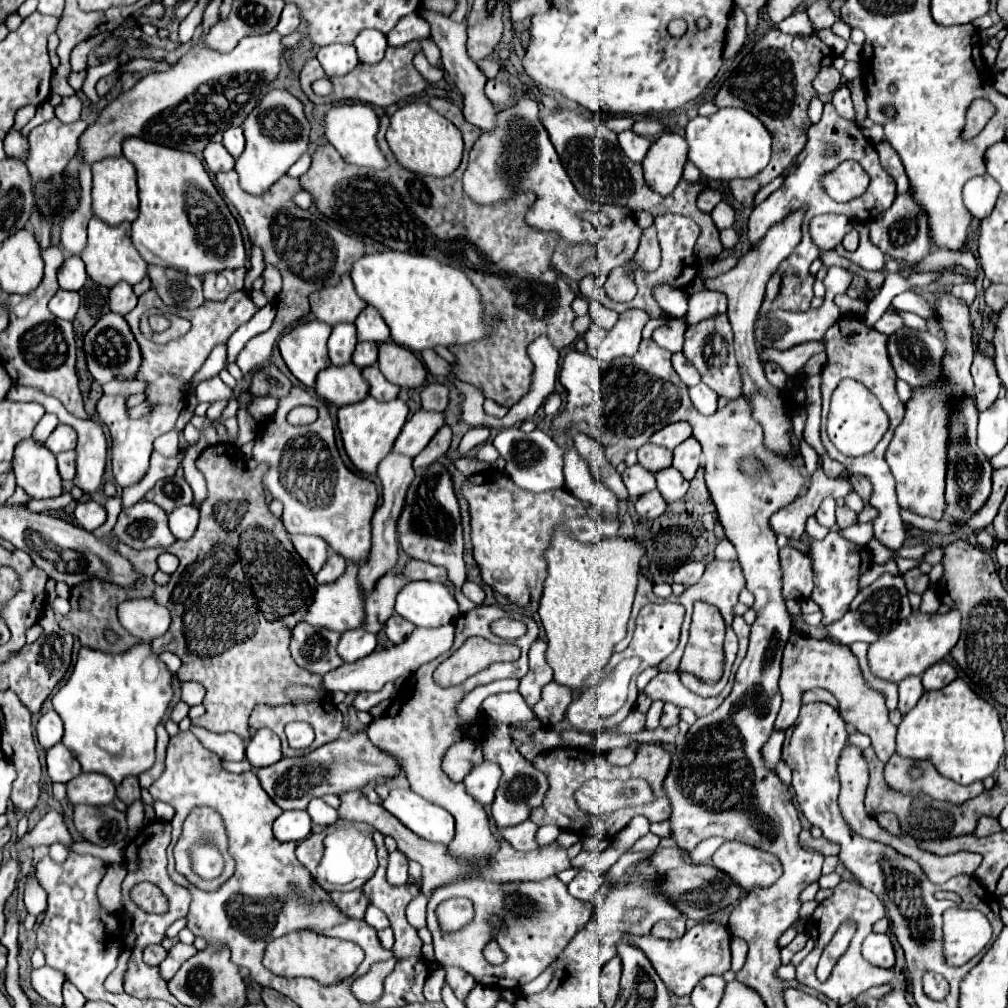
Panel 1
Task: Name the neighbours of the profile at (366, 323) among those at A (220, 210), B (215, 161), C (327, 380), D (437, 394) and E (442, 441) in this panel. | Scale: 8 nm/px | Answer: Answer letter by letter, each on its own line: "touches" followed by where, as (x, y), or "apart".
A: apart
B: apart
C: apart
D: apart
E: apart

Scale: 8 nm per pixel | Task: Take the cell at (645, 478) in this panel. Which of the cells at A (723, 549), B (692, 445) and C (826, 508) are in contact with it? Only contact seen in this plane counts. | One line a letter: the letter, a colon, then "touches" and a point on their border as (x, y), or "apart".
A: apart
B: apart
C: apart

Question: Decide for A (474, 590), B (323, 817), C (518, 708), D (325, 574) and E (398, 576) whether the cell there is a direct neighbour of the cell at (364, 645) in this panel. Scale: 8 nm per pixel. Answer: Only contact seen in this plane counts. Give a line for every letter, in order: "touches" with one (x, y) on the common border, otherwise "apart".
A: apart
B: apart
C: apart
D: apart
E: touches (369, 631)

